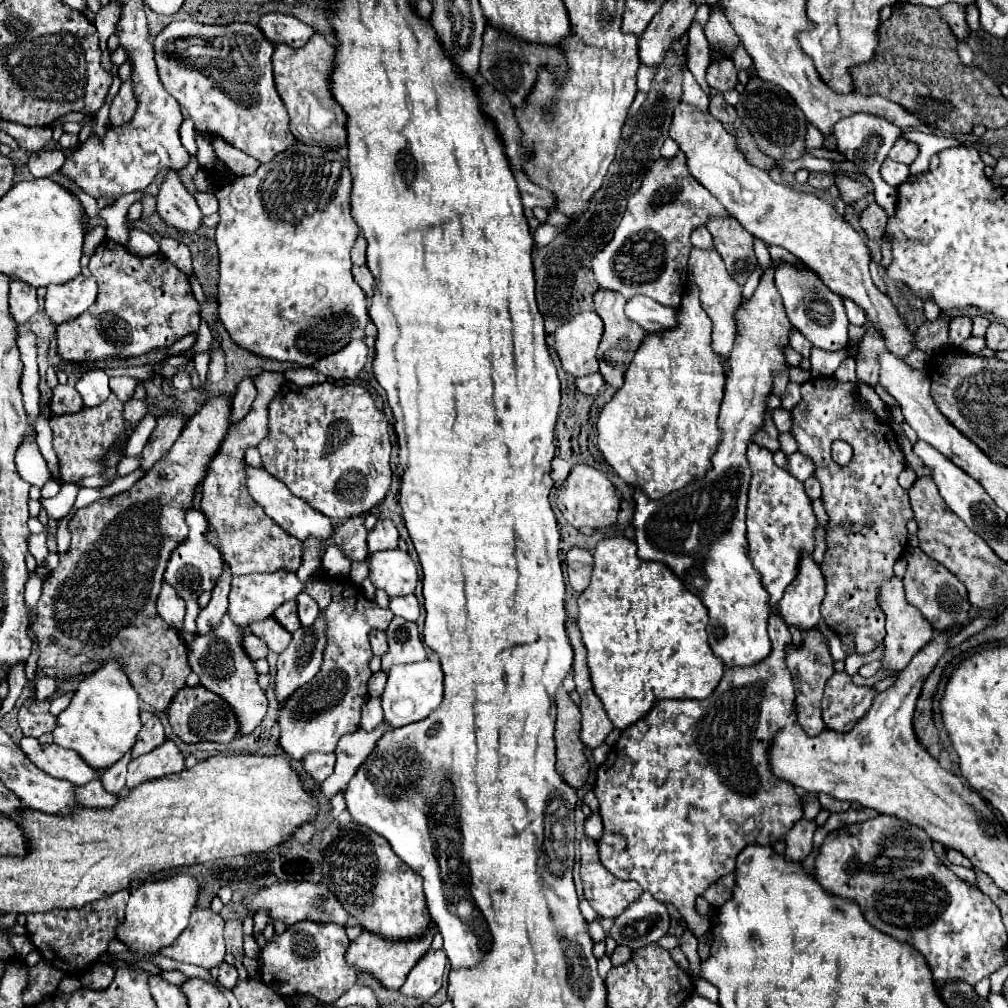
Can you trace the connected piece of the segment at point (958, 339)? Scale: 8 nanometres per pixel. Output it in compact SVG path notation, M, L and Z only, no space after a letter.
M958 315L950 321L950 343L960 347L960 343L972 333L972 319L966 315Z

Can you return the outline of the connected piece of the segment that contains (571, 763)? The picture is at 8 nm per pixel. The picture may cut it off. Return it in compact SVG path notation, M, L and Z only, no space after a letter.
M564 689L556 693L556 707L556 771L572 789L580 789L588 781L590 773L584 745L580 741L580 709Z

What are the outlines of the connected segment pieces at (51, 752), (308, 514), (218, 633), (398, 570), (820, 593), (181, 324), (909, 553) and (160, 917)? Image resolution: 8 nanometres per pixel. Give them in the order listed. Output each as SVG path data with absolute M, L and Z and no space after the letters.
M22 737L20 747L36 767L56 779L66 779L74 785L86 785L102 777L100 769L92 769L78 753L72 749L62 749L56 743L42 747L37 738Z
M244 465L246 469L246 485L248 491L252 495L252 499L264 509L264 513L270 515L270 519L274 519L284 531L288 531L292 537L296 539L308 539L308 537L318 537L318 539L328 539L332 537L332 519L328 519L326 515L318 513L316 509L312 509L306 501L302 501L300 497L292 495L288 491L288 487L276 479L274 475L270 475L264 467L252 467L252 465Z
M226 613L226 617L220 621L216 629L202 635L202 649L188 649L188 661L194 673L200 675L200 683L206 689L224 697L232 705L236 717L240 719L240 733L246 735L260 725L260 721L266 715L268 703L262 687L258 685L258 673L254 669L254 661L242 647L242 639L244 639L244 627L236 625Z
M400 549L376 551L368 559L370 581L376 589L384 589L390 597L410 595L418 583L418 571L408 553Z
M802 553L798 575L786 587L780 601L780 615L788 625L798 629L810 629L820 623L820 603L824 599L826 581L820 571L820 565L812 555Z
M104 239L90 257L88 269L98 281L98 299L84 315L58 325L58 353L64 361L136 357L156 347L170 347L180 337L198 331L198 303L188 277L166 255L136 257L122 245Z
M908 547L904 551L904 557L908 561L908 567L906 567L906 575L902 581L904 581L908 603L918 607L920 613L938 631L946 631L954 625L960 625L960 627L966 625L970 603L968 603L966 587L960 583L960 579L954 573L950 573L944 565L928 557L919 547Z
M176 873L168 879L144 881L130 891L130 901L126 905L124 927L118 933L118 939L130 945L136 957L158 953L162 947L170 945L188 925L190 913L196 907L200 893L198 881L188 873Z

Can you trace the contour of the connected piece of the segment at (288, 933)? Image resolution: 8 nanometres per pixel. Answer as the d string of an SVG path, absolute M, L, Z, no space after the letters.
M296 923L262 947L260 977L266 985L292 985L296 995L314 995L322 1003L334 1003L356 983L358 975L356 967L346 961L348 945L344 927L336 923Z

